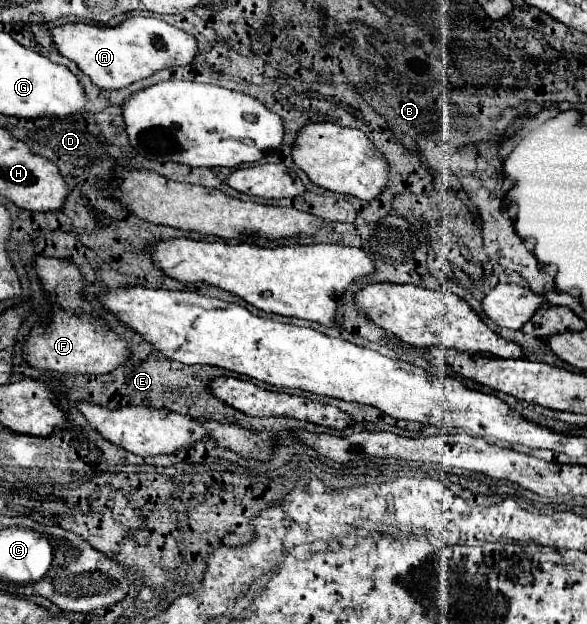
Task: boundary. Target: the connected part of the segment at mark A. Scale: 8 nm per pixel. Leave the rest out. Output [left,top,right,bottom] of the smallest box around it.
[52,16,198,90]

